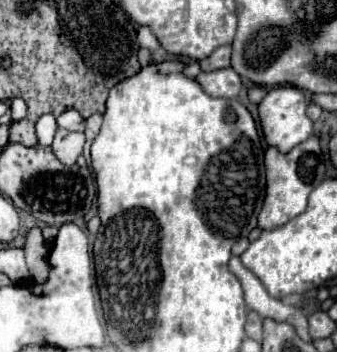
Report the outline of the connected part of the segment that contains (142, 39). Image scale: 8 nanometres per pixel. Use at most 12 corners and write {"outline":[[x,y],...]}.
{"outline":[[140,27],[138,43],[148,51],[160,47],[148,27]]}

